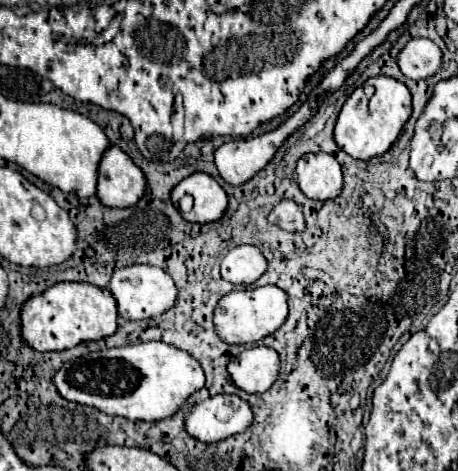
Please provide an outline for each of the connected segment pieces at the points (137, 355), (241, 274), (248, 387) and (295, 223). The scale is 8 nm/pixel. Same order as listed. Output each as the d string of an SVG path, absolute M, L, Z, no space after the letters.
M146 341L94 351L68 361L56 371L52 383L66 401L96 407L106 415L158 421L174 415L180 405L204 385L204 371L192 355L162 341Z
M240 245L226 253L222 259L222 279L238 285L254 283L264 271L268 263L258 247Z
M256 345L228 361L226 371L232 385L238 389L246 393L264 393L276 381L278 367L278 353L264 345Z
M292 199L280 201L268 213L268 223L278 225L284 231L304 231L304 215L302 215L302 209Z

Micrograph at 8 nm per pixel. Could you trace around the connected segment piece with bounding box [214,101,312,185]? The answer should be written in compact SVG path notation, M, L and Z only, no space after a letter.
M306 101L306 103L302 103L300 109L298 109L294 115L290 115L280 127L276 127L276 129L272 129L272 131L266 131L266 133L262 133L262 135L258 135L258 137L248 137L248 139L240 139L240 141L222 143L222 145L216 149L216 153L214 153L214 163L216 163L216 169L218 169L220 177L222 177L226 183L230 183L230 185L242 185L242 183L250 181L250 179L274 157L276 149L284 143L284 139L286 139L290 133L294 133L300 125L304 125L310 117L312 117L312 107L310 107L310 103Z

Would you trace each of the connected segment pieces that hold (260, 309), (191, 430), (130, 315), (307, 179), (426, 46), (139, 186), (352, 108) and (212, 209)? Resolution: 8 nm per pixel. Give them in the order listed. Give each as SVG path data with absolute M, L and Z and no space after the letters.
M256 287L256 289L238 289L232 293L226 293L220 297L214 309L214 329L216 335L228 343L228 345L246 345L246 343L258 343L266 335L272 335L288 315L288 295L274 287Z
M216 395L192 407L184 431L202 443L216 443L242 433L252 423L252 409L236 395Z
M130 265L130 267L122 267L122 269L114 271L112 279L108 283L108 291L116 299L118 315L128 321L156 317L156 315L168 311L176 301L176 287L174 287L172 277L168 277L168 273L164 273L162 269L152 267L152 265Z
M306 153L298 159L296 181L310 199L334 199L342 189L340 163L328 153Z
M416 37L400 49L396 61L408 79L426 79L440 67L440 47L424 37Z
M110 147L98 165L96 197L106 207L132 207L142 195L144 175L120 147Z
M378 75L370 79L370 85L374 87L372 95L366 95L366 91L360 87L346 99L334 127L338 147L354 159L372 159L384 155L412 113L412 97L404 83L388 75Z
M194 173L186 179L182 179L170 193L172 203L182 195L190 195L194 199L194 207L190 213L186 213L186 221L190 223L212 223L218 221L226 207L228 207L228 195L224 189L206 173Z

